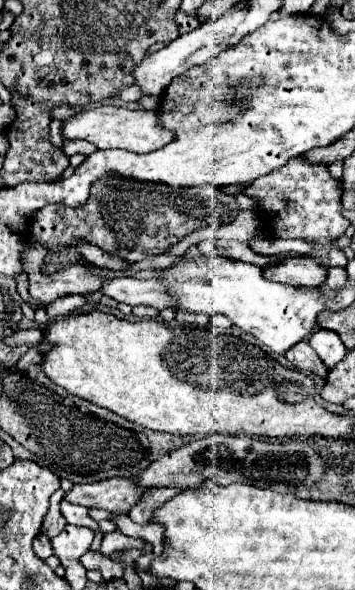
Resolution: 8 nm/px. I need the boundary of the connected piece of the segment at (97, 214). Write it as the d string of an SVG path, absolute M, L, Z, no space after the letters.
M108 178L92 184L90 198L82 208L70 208L66 204L44 206L30 226L30 240L56 250L72 244L76 238L86 238L114 256L140 262L146 256L162 254L186 234L202 226L220 226L236 214L238 206L234 198L208 184L198 188L170 188L166 184Z

